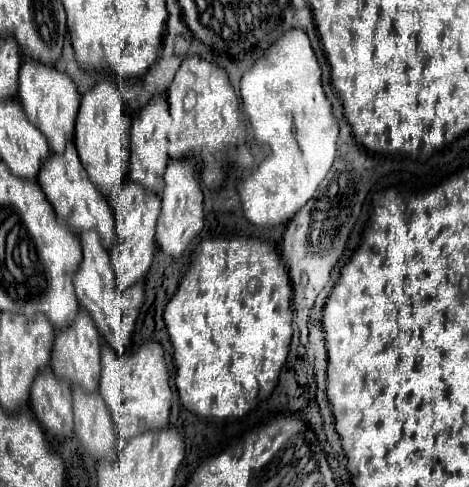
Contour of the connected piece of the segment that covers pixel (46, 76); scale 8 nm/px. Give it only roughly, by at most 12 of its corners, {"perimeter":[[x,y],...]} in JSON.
{"perimeter":[[24,56],[18,98],[64,152],[80,94],[72,78]]}

